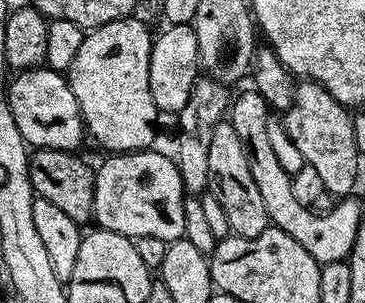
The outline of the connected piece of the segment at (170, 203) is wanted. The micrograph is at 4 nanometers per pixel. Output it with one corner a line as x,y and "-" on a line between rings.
159,148
112,153
95,170
93,222
98,229
117,232
132,240
153,236
175,242
185,232
184,197
181,172
170,153
162,154

